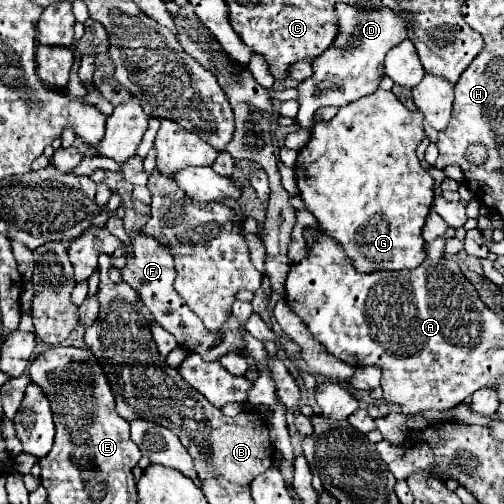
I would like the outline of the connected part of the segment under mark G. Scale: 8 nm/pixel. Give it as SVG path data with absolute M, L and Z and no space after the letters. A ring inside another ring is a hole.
M377 89L375 93L347 105L341 107L339 113L331 119L331 121L315 121L315 127L311 131L311 141L299 151L297 157L297 165L295 165L295 173L297 173L297 187L301 191L301 197L307 205L307 209L319 219L319 231L331 235L333 239L337 239L343 249L347 251L347 255L353 259L355 267L359 267L359 271L379 271L379 269L391 269L391 271L401 271L401 269L415 269L419 263L425 261L425 253L423 253L423 225L425 225L425 217L431 211L431 203L435 197L435 179L421 167L415 149L417 145L425 139L425 127L423 127L425 115L423 111L411 111L407 109L391 91L385 89Z

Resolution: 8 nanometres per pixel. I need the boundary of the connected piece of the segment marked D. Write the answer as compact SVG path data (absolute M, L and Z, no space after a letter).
M339 3L335 7L335 15L337 15L337 37L331 43L331 47L327 51L323 51L319 57L313 59L313 75L305 81L301 81L297 85L299 89L299 115L297 121L301 125L301 109L309 109L309 113L315 113L317 109L325 107L325 105L347 105L349 99L339 97L333 99L333 93L345 93L345 85L343 87L335 87L335 83L353 83L353 81L367 81L367 89L369 93L377 89L379 81L385 75L385 67L383 67L383 59L387 55L387 51L391 47L395 47L397 43L401 43L407 37L407 21L403 19L403 15L399 15L397 11L381 5L379 9L361 9L357 5L347 5L347 3Z

